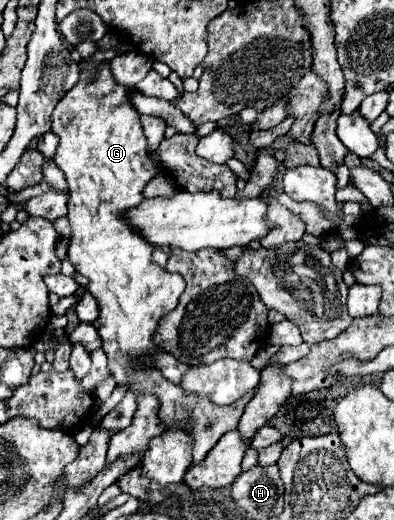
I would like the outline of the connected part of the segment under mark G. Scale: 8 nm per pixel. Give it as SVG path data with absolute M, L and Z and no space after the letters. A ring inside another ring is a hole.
M103 62L95 70L81 72L81 80L61 98L53 112L51 132L59 136L55 152L55 164L63 170L69 184L69 222L73 236L67 256L77 274L89 278L87 290L99 304L99 336L103 340L105 354L109 358L109 370L117 386L127 386L135 396L153 394L159 398L159 420L165 430L181 428L193 438L193 462L199 464L209 448L219 438L235 430L243 414L245 404L255 394L249 392L229 406L217 406L203 396L193 396L181 386L163 378L163 374L147 364L157 350L153 344L153 332L157 332L159 320L173 312L179 296L185 290L185 280L179 274L167 272L163 266L151 262L155 246L125 220L129 208L135 208L145 200L141 194L145 184L157 176L149 154L147 138L143 134L139 114L129 104L129 88L119 86L113 80L109 64ZM95 72L95 80L89 82L89 74Z

